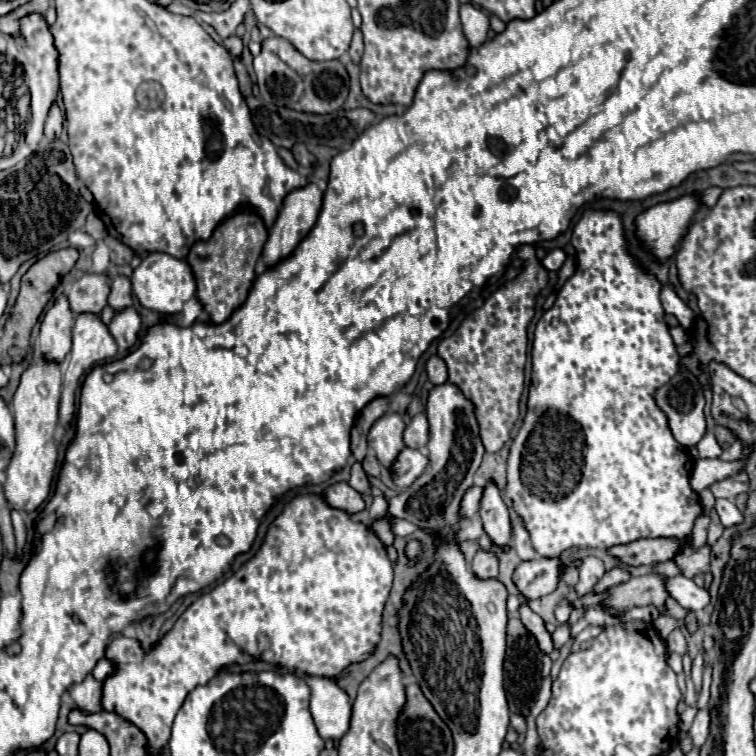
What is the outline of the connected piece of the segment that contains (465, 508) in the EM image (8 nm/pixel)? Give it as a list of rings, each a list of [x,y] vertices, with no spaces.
[[[478,486],[470,488],[470,492],[466,492],[466,496],[462,498],[462,516],[470,518],[478,510],[480,496],[482,496],[482,488],[478,488]]]

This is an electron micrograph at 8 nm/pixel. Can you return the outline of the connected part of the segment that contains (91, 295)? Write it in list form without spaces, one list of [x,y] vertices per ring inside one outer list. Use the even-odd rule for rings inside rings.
[[[84,274],[78,278],[72,288],[66,292],[70,310],[74,316],[78,314],[94,314],[98,316],[106,306],[106,298],[110,294],[110,278],[106,274]]]

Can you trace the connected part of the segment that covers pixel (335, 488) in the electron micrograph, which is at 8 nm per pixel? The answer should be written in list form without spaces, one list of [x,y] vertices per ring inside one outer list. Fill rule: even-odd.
[[[348,482],[332,484],[328,490],[324,490],[322,498],[326,500],[328,506],[344,510],[348,514],[358,514],[360,510],[364,510],[364,500],[360,492],[356,492]]]

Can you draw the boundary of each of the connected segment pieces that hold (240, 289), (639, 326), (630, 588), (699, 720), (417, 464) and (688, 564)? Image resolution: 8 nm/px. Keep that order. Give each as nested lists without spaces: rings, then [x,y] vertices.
[[[238,210],[232,218],[220,224],[208,242],[198,242],[188,254],[188,264],[196,276],[196,298],[204,306],[212,324],[222,324],[246,300],[254,282],[254,268],[262,254],[268,230],[262,218],[250,210]]]
[[[584,210],[582,218],[574,226],[572,246],[576,248],[576,260],[578,260],[576,272],[560,288],[554,306],[548,312],[544,312],[544,316],[536,324],[534,342],[532,342],[532,373],[528,410],[526,410],[520,432],[512,440],[510,456],[508,456],[508,496],[512,498],[512,508],[522,516],[522,520],[530,532],[534,550],[538,552],[538,556],[544,556],[544,558],[556,558],[560,552],[570,550],[574,546],[612,548],[618,544],[628,544],[628,542],[640,540],[640,538],[660,538],[660,536],[684,538],[684,536],[690,536],[692,524],[694,524],[696,516],[702,512],[698,494],[690,486],[690,456],[674,440],[670,426],[668,426],[668,418],[662,412],[662,408],[658,408],[658,404],[654,400],[654,392],[660,386],[664,386],[674,376],[674,372],[678,372],[678,362],[680,362],[676,346],[668,332],[668,324],[664,322],[664,308],[660,302],[662,284],[654,274],[648,274],[638,264],[638,260],[630,254],[626,236],[624,236],[622,216],[614,210]]]
[[[646,574],[628,580],[626,584],[620,584],[606,596],[608,606],[616,610],[630,610],[634,606],[662,606],[666,598],[670,596],[666,590],[666,580],[668,576],[664,574]]]
[[[702,708],[702,710],[698,710],[694,724],[690,728],[690,736],[694,740],[694,746],[702,746],[706,742],[708,734],[710,734],[710,710]]]
[[[404,448],[398,456],[398,464],[394,466],[394,484],[400,488],[408,488],[428,466],[428,456],[414,448]]]
[[[686,544],[686,548],[682,548],[682,552],[674,558],[682,572],[688,578],[694,578],[696,574],[702,574],[708,570],[710,566],[710,546],[704,546],[700,550],[692,550],[692,544]]]

